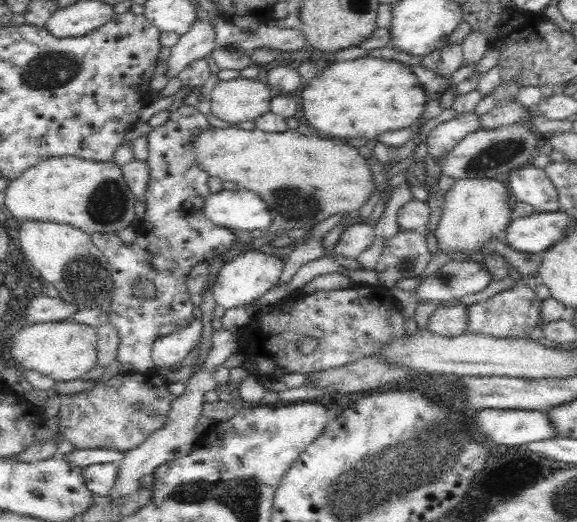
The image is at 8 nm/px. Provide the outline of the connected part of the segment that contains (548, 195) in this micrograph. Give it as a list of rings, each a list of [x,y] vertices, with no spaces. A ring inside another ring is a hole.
[[[527,164],[504,177],[512,195],[519,202],[531,205],[536,212],[557,212],[559,194],[541,168]]]

